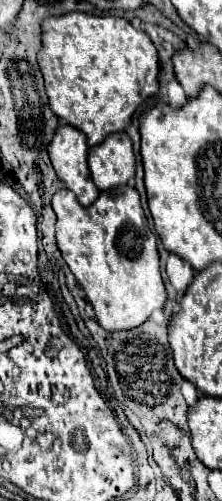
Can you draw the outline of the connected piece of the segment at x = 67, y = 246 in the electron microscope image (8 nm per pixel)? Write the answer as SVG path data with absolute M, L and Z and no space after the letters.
M123 185L119 189L109 189L107 193L101 193L97 201L89 207L81 207L73 191L61 189L53 195L51 207L57 215L57 223L55 223L57 247L65 263L69 265L71 273L87 293L87 299L95 309L95 319L99 321L101 327L105 327L107 331L135 329L145 319L149 319L155 309L161 309L165 305L167 293L165 293L165 285L159 269L157 239L147 225L147 219L139 201L139 193L133 187Z

